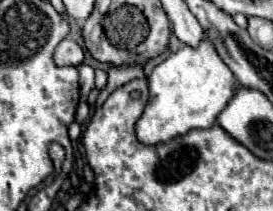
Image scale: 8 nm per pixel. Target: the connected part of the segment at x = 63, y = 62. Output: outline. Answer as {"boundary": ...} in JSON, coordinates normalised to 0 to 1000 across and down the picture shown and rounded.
{"boundary":[[[238,180],[209,209],[209,227],[201,227],[209,313],[289,313],[297,294],[304,294],[304,237],[275,190]]]}

